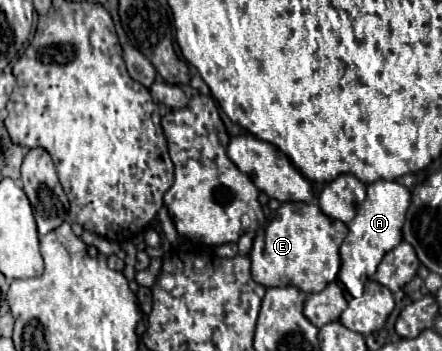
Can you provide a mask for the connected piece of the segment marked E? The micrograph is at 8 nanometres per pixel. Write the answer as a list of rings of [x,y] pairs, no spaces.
[[[284,202],[276,210],[272,222],[256,232],[250,250],[252,278],[270,286],[296,286],[302,292],[320,292],[336,280],[340,270],[340,246],[348,234],[348,226],[328,218],[316,202]]]

